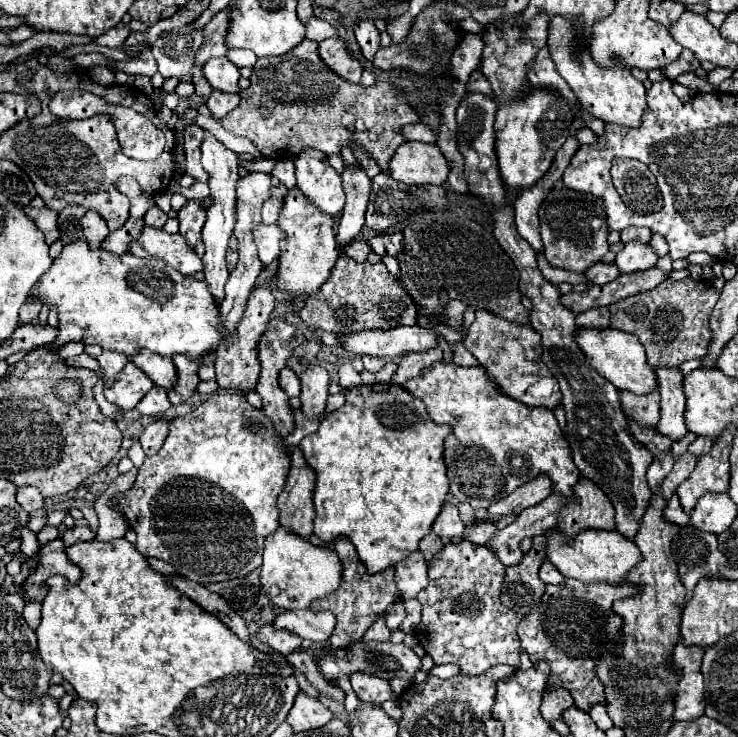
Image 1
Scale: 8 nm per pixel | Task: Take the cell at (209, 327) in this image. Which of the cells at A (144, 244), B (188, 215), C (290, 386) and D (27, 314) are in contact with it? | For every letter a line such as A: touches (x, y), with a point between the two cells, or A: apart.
A: touches (161, 260)
B: apart
C: apart
D: touches (36, 298)

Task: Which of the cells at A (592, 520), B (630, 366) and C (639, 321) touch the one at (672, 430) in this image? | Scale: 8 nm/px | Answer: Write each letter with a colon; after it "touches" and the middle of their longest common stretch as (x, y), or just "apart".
A: apart
B: touches (657, 379)
C: touches (668, 366)

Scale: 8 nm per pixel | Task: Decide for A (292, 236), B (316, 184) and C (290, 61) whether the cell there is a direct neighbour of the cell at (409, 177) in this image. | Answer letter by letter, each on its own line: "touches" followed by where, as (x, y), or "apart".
A: apart
B: apart
C: touches (393, 156)

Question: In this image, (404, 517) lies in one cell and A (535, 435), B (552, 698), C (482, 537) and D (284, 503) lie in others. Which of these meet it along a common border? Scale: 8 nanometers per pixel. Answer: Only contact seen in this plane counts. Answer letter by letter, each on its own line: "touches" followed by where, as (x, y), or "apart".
A: touches (438, 424)
B: apart
C: apart
D: touches (314, 485)

